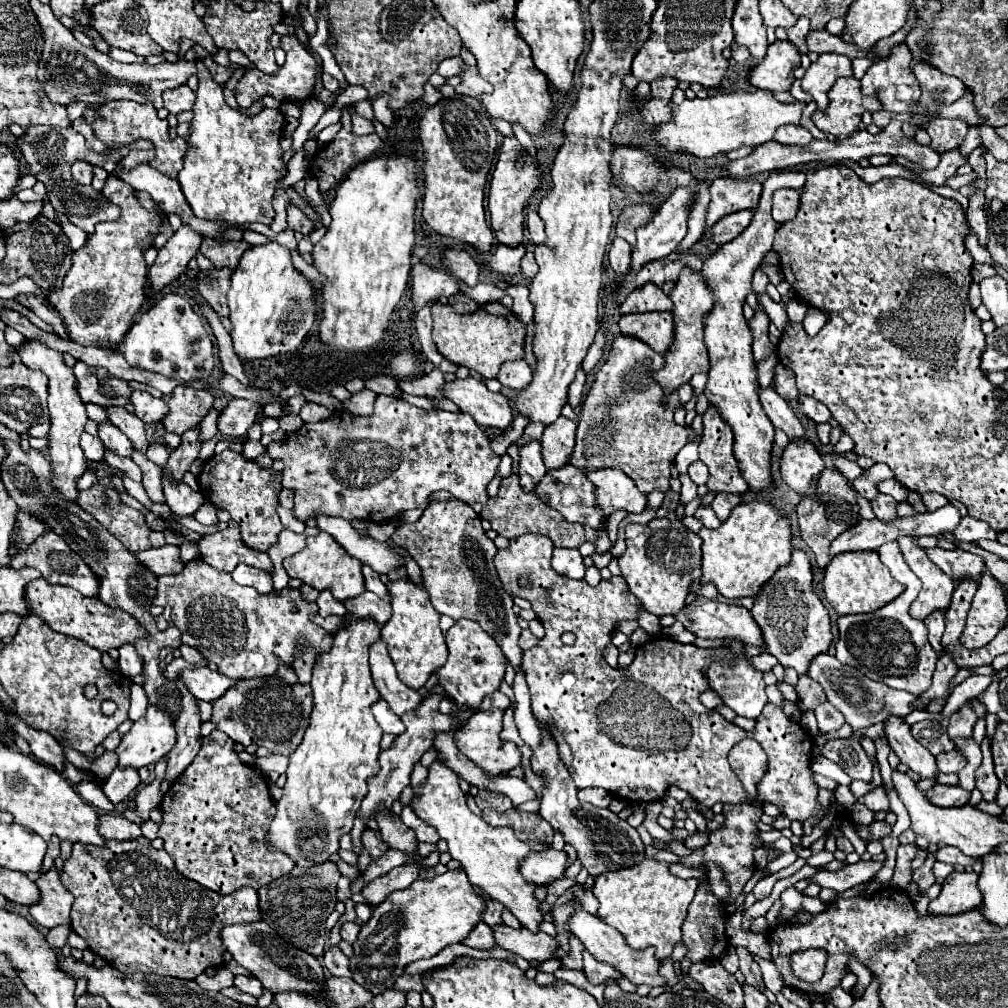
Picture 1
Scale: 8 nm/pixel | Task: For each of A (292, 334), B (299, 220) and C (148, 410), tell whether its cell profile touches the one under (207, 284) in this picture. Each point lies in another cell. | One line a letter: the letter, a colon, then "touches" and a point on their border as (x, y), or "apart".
A: touches (227, 293)
B: apart
C: apart

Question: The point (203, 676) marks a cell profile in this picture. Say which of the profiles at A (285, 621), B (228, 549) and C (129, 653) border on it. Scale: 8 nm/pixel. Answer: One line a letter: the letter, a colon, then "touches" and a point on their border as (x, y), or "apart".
A: touches (226, 675)
B: apart
C: apart

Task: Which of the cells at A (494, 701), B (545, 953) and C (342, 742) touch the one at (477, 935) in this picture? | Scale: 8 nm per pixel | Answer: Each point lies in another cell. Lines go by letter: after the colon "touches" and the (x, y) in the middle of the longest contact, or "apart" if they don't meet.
A: apart
B: touches (493, 936)
C: apart

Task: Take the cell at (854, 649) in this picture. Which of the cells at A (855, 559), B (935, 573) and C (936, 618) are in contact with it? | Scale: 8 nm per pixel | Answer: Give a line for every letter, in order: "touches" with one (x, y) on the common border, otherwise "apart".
A: touches (889, 601)
B: touches (917, 580)
C: touches (928, 640)

